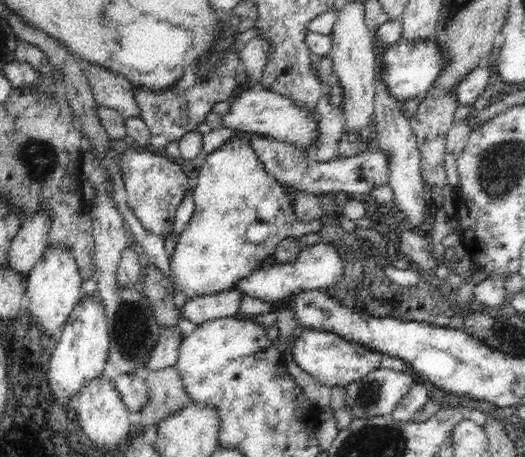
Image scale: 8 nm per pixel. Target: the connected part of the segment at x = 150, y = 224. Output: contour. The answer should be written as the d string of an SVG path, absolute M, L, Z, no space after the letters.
M152 148L126 149L122 151L117 163L122 172L128 207L132 209L148 233L169 237L174 225L176 209L186 191L190 189L188 175L174 159L167 159L164 154L155 155Z

